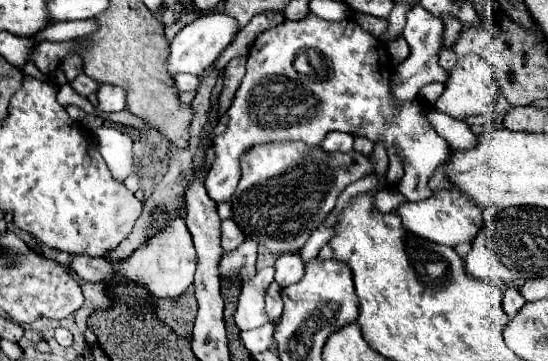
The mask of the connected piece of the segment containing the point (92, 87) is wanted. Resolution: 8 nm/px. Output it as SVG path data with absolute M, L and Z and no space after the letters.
M85 74L77 76L73 82L69 82L69 86L71 86L77 94L81 94L81 96L89 96L91 92L97 92L97 88L99 88L99 84L97 84L95 80L91 80L89 76L85 76Z

